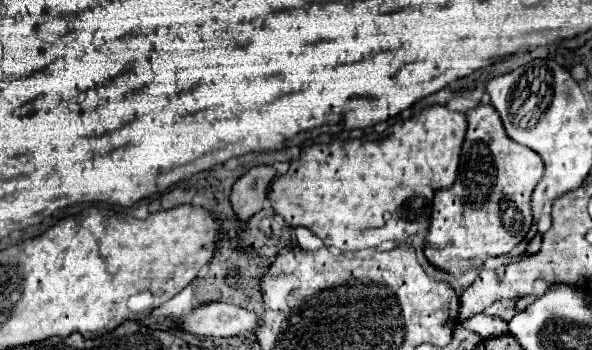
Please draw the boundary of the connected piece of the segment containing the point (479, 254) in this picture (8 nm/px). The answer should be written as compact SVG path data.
M478 105L466 113L468 133L462 147L458 179L450 189L434 195L424 255L436 269L462 275L484 265L488 257L510 253L532 227L530 197L542 179L544 163L538 153L514 143L492 105Z

